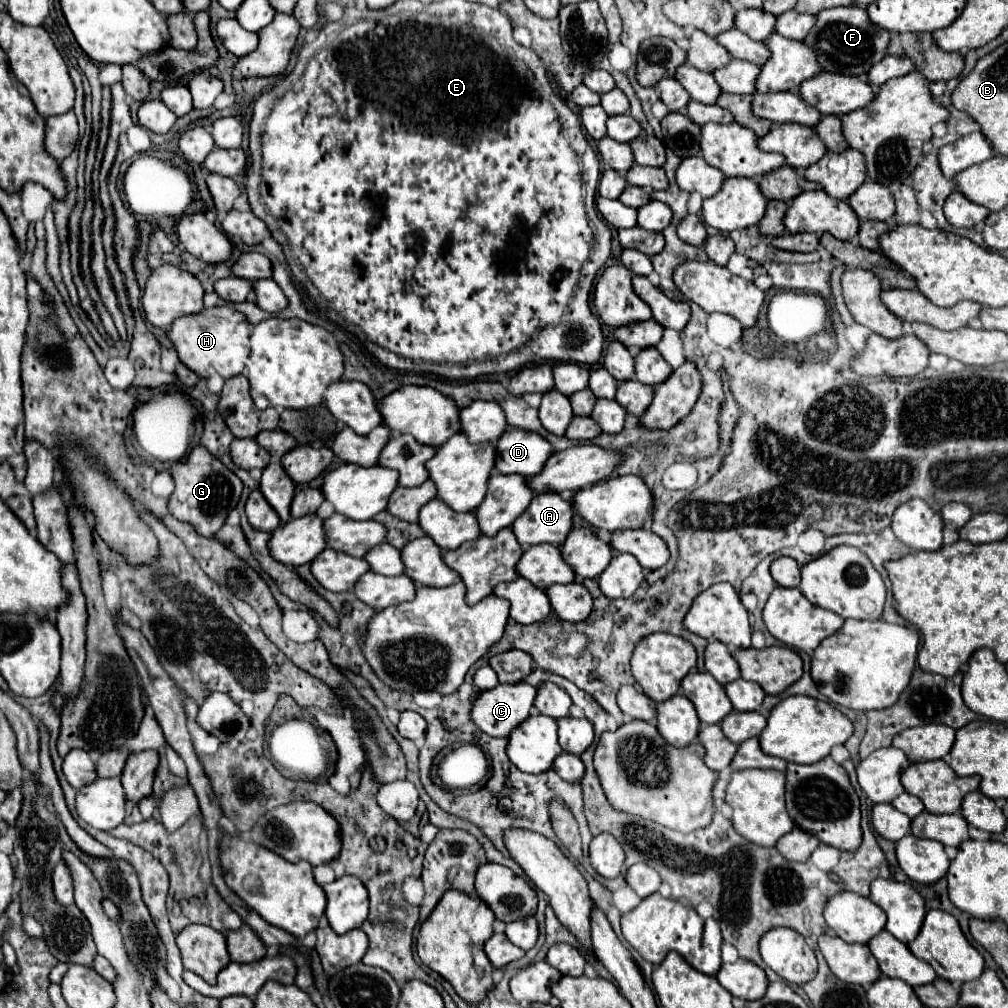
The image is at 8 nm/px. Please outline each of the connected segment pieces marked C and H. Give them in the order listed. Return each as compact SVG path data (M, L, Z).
M528 683L498 685L478 695L472 707L472 721L490 737L510 737L510 733L532 715L536 689Z
M212 307L188 317L180 317L170 325L168 339L172 341L178 359L204 379L212 371L220 373L224 379L240 375L250 355L250 323L240 311L234 311L232 307Z

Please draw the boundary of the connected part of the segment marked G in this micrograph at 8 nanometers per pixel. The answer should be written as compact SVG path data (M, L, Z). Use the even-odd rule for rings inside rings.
M194 447L186 461L176 461L170 467L174 479L174 493L168 499L168 511L184 523L190 523L194 531L202 537L214 537L224 525L228 513L238 505L242 495L242 481L222 465L220 459L214 459L208 449Z

